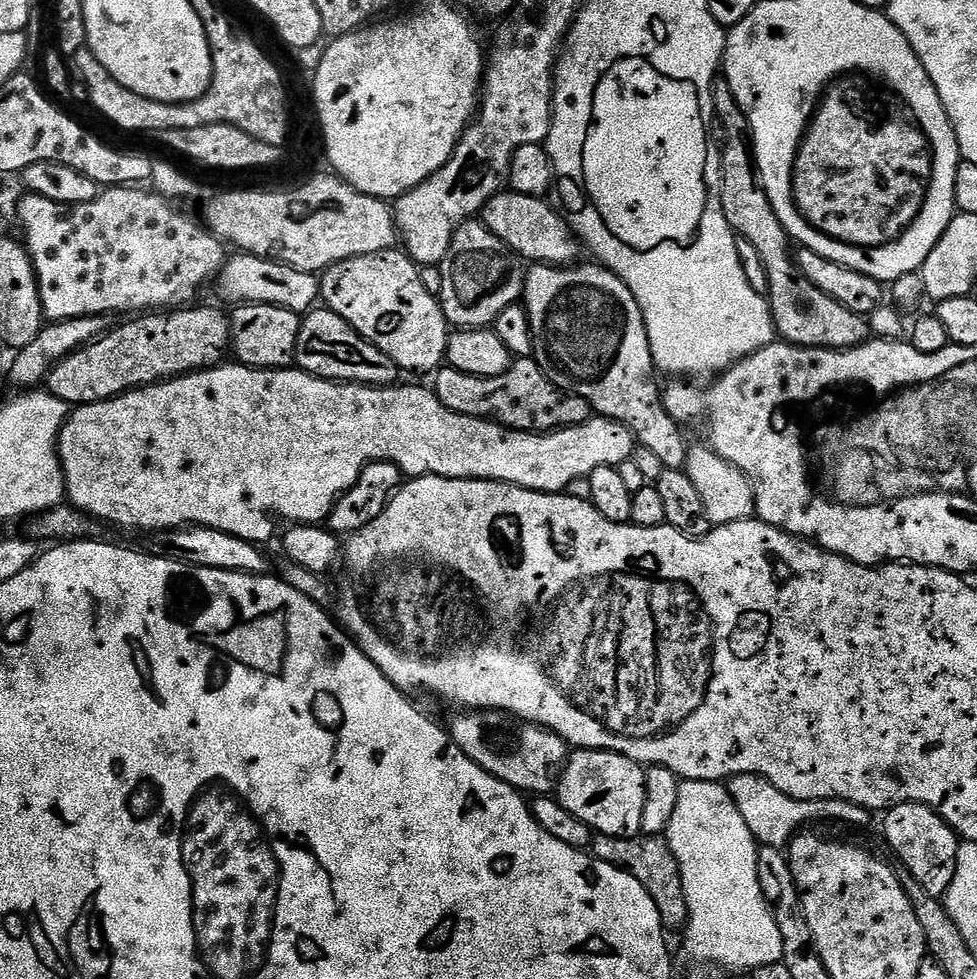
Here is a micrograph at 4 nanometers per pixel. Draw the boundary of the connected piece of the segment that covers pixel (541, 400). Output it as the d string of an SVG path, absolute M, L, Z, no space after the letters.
M532 358L513 359L511 366L497 376L475 376L444 366L435 373L434 379L434 391L442 406L458 414L493 420L514 432L555 432L558 428L578 426L594 416L586 398L554 386Z

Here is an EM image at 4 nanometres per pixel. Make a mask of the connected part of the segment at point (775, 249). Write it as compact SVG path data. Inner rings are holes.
M747 135L732 136L725 144L722 144L720 154L720 197L722 198L722 210L726 214L726 222L732 227L733 232L745 245L756 251L760 264L764 267L764 276L768 279L768 292L766 299L769 308L772 309L772 321L776 323L776 330L781 341L794 344L798 348L855 348L857 344L863 344L869 339L870 324L865 317L846 310L834 298L822 294L814 282L810 282L796 266L793 249L788 249L790 237L785 232L770 198L764 193L764 186L760 182L758 169L754 159L753 149Z

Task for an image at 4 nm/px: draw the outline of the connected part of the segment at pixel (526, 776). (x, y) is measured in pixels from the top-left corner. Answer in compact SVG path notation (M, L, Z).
M476 710L456 715L451 726L448 726L449 735L482 770L524 794L548 794L559 784L564 761L570 755L569 745L564 743L562 737L539 724L518 720L506 712Z

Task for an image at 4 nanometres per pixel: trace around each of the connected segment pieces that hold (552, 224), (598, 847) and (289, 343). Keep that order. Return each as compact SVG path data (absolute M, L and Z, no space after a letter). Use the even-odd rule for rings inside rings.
M505 190L488 199L478 219L486 226L486 230L490 230L490 234L494 234L494 238L498 238L525 261L557 266L571 265L577 259L575 256L582 252L582 245L576 239L567 219L563 215L560 217L548 202L539 196Z
M643 834L638 836L597 835L590 845L590 852L596 859L613 864L616 868L638 878L638 882L642 882L646 894L654 898L654 906L658 906L658 914L669 933L676 931L679 933L687 925L688 903L682 886L682 874L667 839Z
M242 304L231 309L232 326L231 351L236 351L235 359L249 368L291 368L296 364L296 347L298 346L298 330L302 319L301 313L292 312L277 304Z

